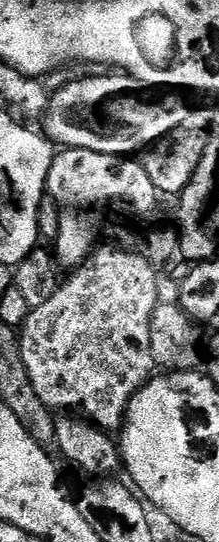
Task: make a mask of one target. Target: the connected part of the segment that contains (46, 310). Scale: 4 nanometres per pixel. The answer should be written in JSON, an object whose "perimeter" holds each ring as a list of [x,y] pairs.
{"perimeter":[[[118,245],[106,246],[110,247],[99,246],[97,249],[89,252],[83,258],[86,260],[67,279],[65,276],[64,282],[56,289],[56,293],[52,293],[52,297],[48,297],[48,301],[44,301],[44,305],[31,310],[30,316],[22,322],[20,334],[18,335],[18,344],[20,345],[22,359],[28,365],[34,365],[34,362],[42,363],[50,354],[54,354],[54,371],[28,370],[28,381],[32,381],[32,389],[36,389],[36,397],[40,397],[40,401],[44,401],[44,405],[50,408],[51,412],[69,413],[71,416],[81,417],[85,422],[93,426],[101,427],[107,433],[114,433],[123,426],[126,409],[130,406],[132,397],[140,388],[145,387],[150,382],[156,371],[156,364],[152,357],[152,313],[159,307],[157,283],[160,275],[150,264],[145,254],[133,255],[130,249],[123,249]]]}

